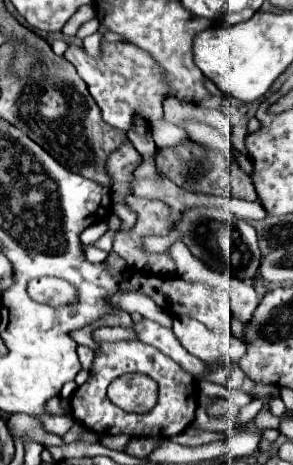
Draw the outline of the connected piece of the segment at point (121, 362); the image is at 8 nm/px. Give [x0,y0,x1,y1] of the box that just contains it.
[70,339,198,437]

